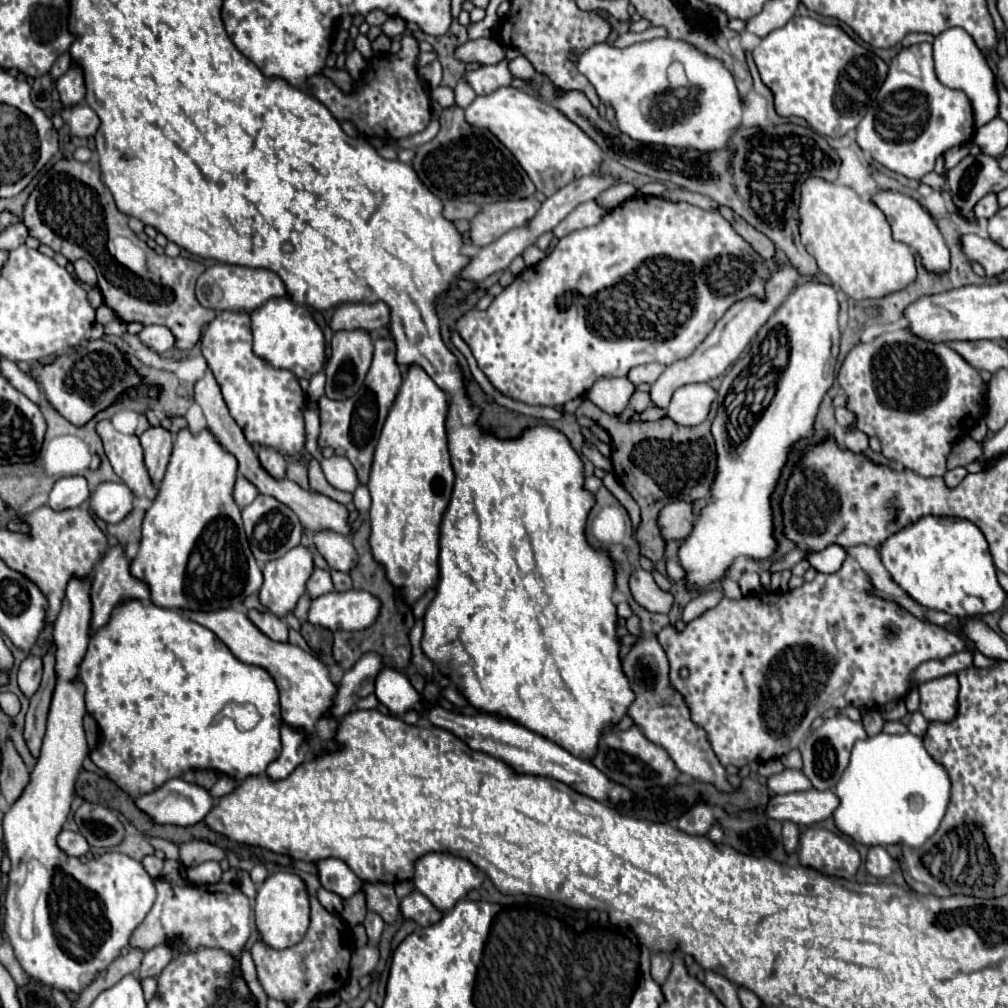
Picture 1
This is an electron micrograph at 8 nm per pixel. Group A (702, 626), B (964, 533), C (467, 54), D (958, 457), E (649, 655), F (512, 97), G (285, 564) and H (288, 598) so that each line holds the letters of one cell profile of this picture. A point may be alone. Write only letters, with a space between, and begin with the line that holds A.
A
B
C
D
E
F
G H

